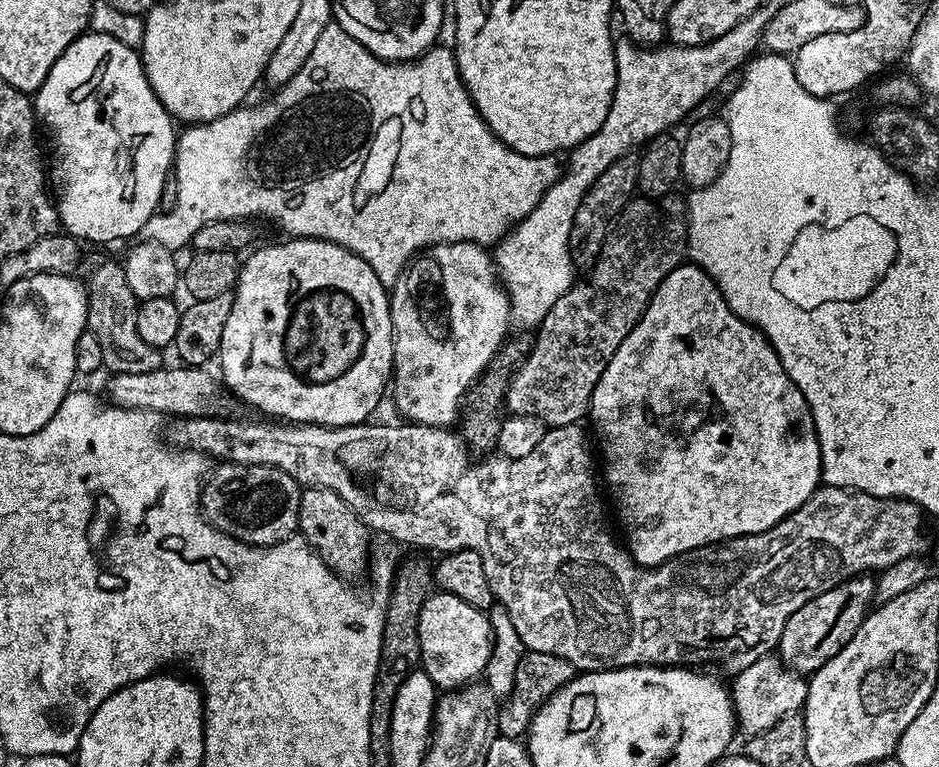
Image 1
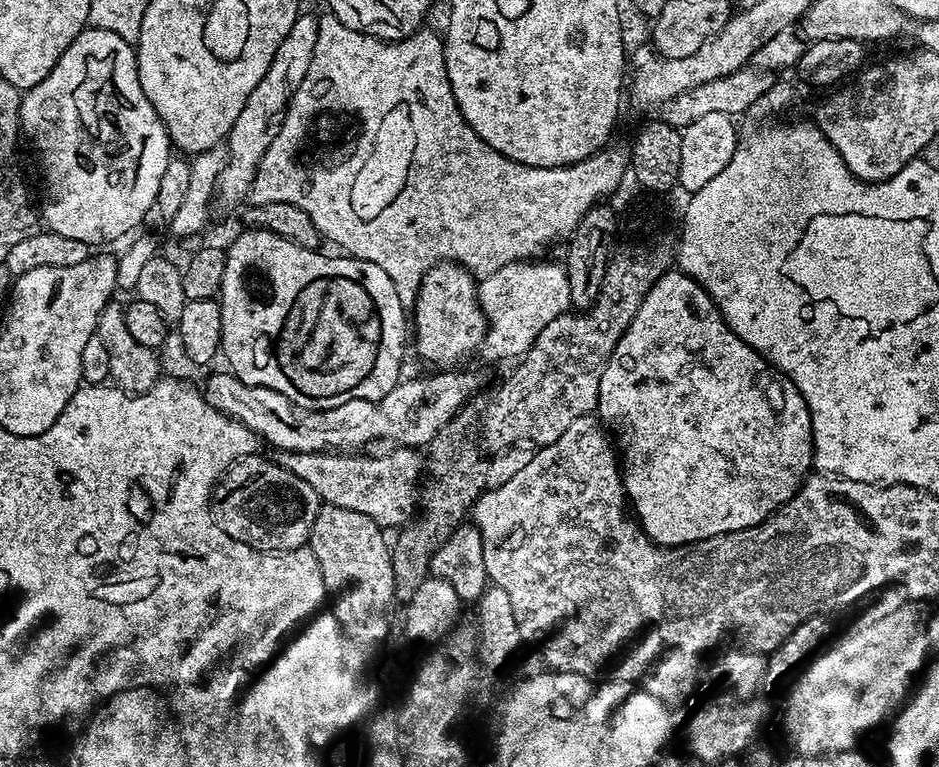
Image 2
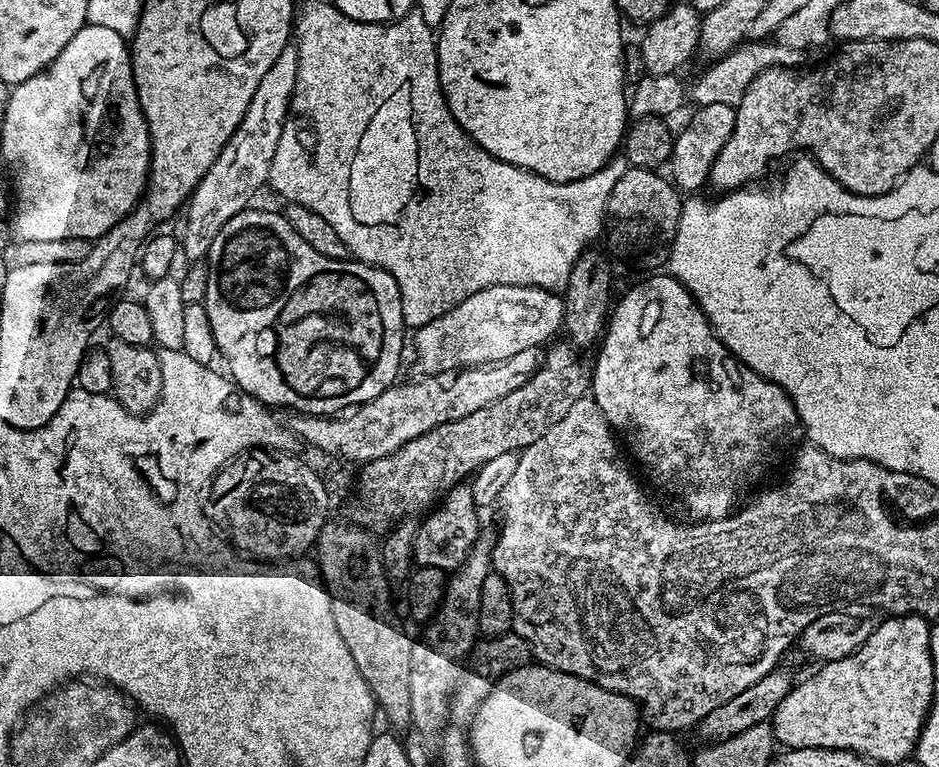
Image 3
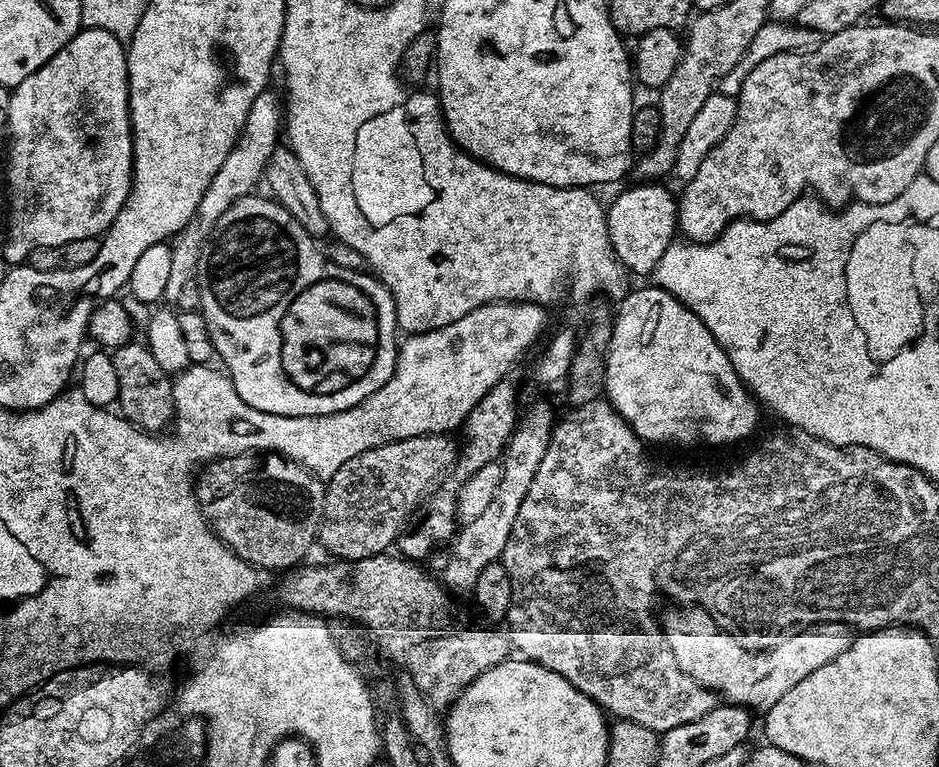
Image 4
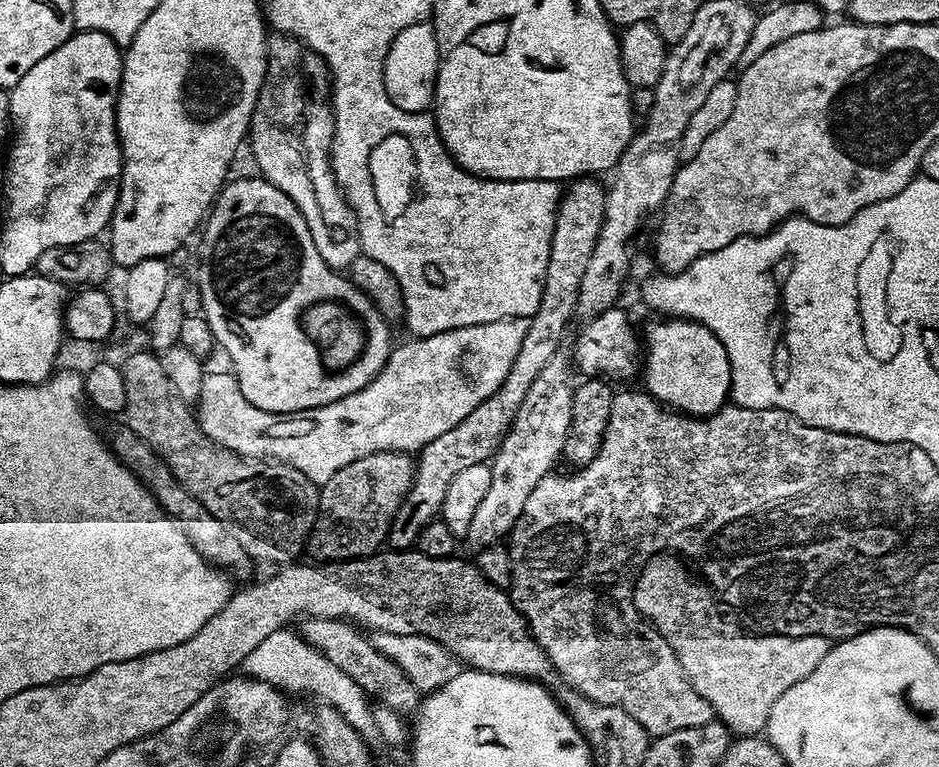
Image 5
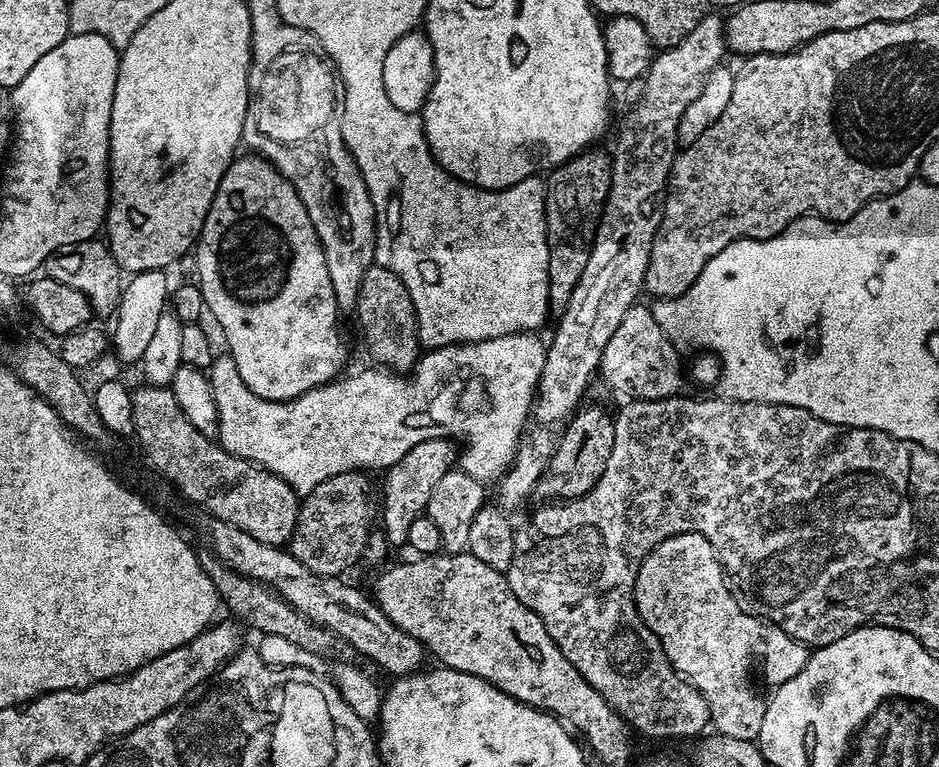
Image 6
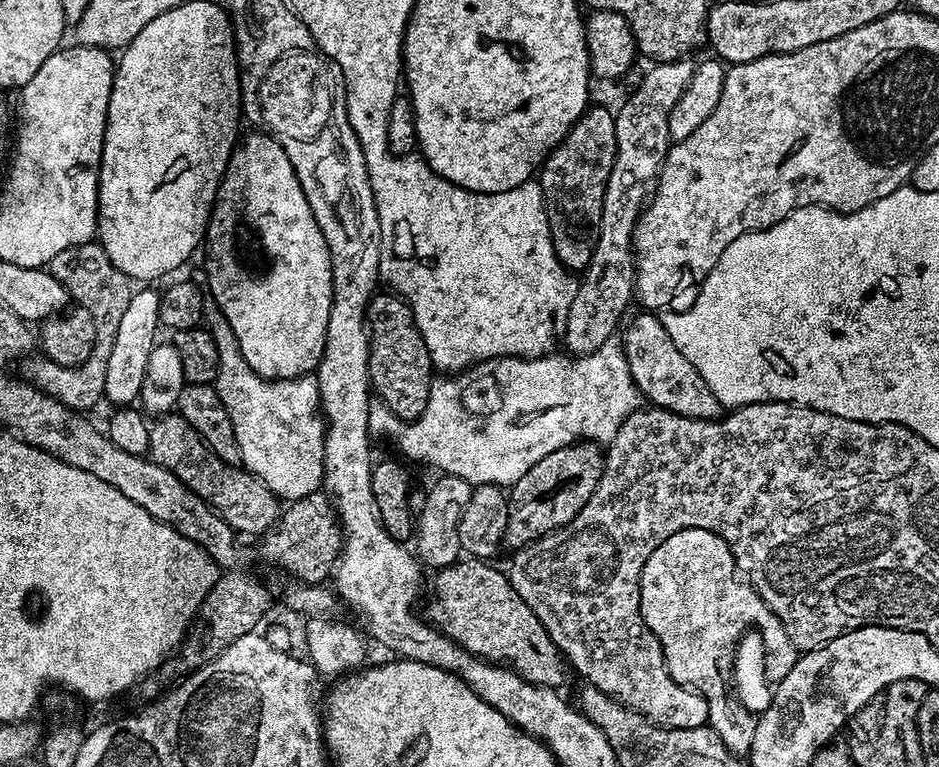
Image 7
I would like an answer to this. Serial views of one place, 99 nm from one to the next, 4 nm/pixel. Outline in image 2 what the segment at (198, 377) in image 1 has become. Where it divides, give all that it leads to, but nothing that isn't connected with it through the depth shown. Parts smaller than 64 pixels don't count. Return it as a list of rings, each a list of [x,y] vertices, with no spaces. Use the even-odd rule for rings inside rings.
[[[436,370],[433,376],[420,376],[417,380],[401,379],[390,394],[381,400],[351,400],[337,408],[304,408],[295,400],[286,398],[286,394],[278,394],[278,390],[270,390],[266,386],[250,386],[242,382],[231,371],[216,372],[205,384],[202,384],[204,397],[220,412],[231,416],[245,424],[251,432],[256,433],[265,445],[273,444],[273,449],[283,452],[351,452],[363,449],[363,444],[372,444],[375,440],[392,440],[396,446],[427,446],[465,407],[464,404],[480,388],[480,380],[472,372],[456,372],[460,370]]]

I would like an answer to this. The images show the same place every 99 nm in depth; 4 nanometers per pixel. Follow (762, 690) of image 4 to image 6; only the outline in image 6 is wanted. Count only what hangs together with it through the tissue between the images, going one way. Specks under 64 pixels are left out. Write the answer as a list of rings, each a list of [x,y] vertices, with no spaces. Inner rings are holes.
[[[683,532],[662,541],[641,562],[634,595],[638,614],[648,629],[660,639],[662,650],[672,667],[692,685],[699,699],[706,702],[710,710],[711,727],[721,736],[759,741],[766,700],[763,695],[760,697],[756,680],[752,677],[756,656],[760,656],[760,672],[765,682],[779,686],[794,678],[794,674],[806,666],[810,655],[809,645],[790,638],[790,634],[783,632],[777,624],[770,624],[753,614],[737,599],[714,546],[710,546],[700,532]]]

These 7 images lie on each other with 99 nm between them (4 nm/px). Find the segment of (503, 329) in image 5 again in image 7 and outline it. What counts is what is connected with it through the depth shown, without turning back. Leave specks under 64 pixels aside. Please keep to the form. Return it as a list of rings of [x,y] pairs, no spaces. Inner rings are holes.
[[[220,311],[207,313],[206,327],[218,346],[218,374],[214,381],[216,392],[226,410],[234,410],[232,422],[238,434],[241,457],[260,456],[258,475],[277,498],[301,500],[311,492],[321,491],[324,483],[324,433],[326,421],[321,415],[320,387],[315,375],[299,376],[293,380],[267,380],[255,372],[242,358],[234,330]],[[623,343],[603,344],[589,356],[581,356],[574,361],[567,355],[556,355],[531,358],[499,356],[493,360],[483,360],[481,364],[474,364],[463,372],[433,379],[429,404],[425,412],[412,423],[405,423],[387,405],[377,403],[374,408],[375,435],[400,440],[401,457],[417,456],[418,459],[433,464],[437,473],[457,476],[473,486],[497,484],[505,490],[511,489],[518,478],[530,470],[530,466],[542,462],[546,454],[554,454],[554,450],[562,446],[580,441],[601,446],[611,444],[626,417],[637,411],[642,404],[638,386],[630,374]]]

